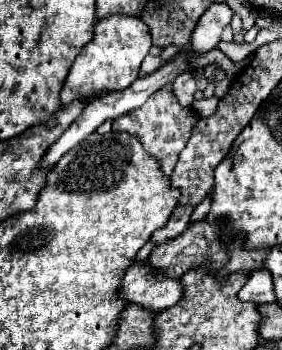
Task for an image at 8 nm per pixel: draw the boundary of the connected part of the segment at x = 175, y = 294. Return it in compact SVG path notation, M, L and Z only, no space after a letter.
M131 265L121 281L119 297L127 303L159 313L181 299L181 283L177 279L163 277L149 265Z

